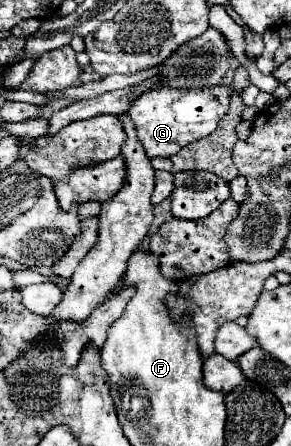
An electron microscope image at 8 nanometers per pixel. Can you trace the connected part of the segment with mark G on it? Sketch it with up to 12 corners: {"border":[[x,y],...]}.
{"border":[[224,85],[162,87],[126,111],[150,159],[212,133]]}

